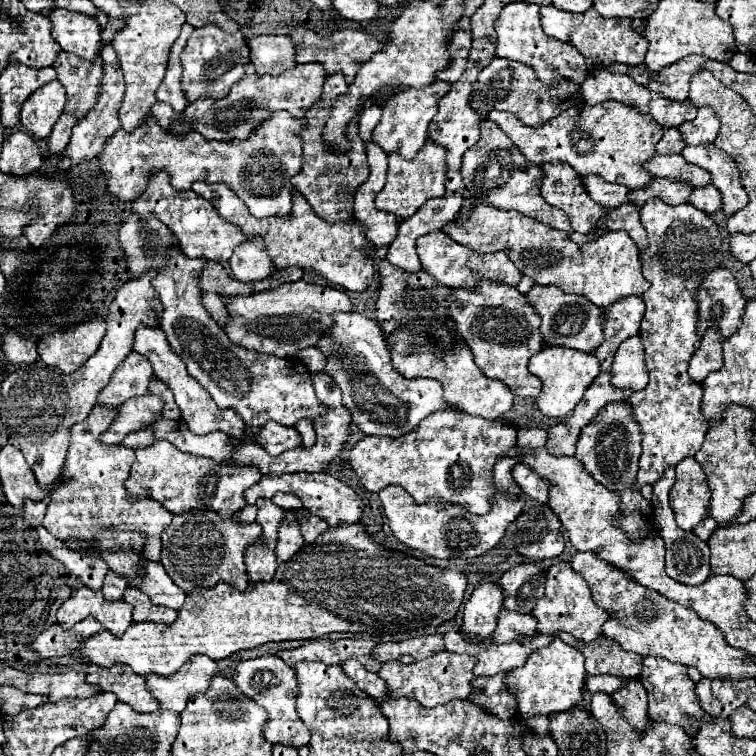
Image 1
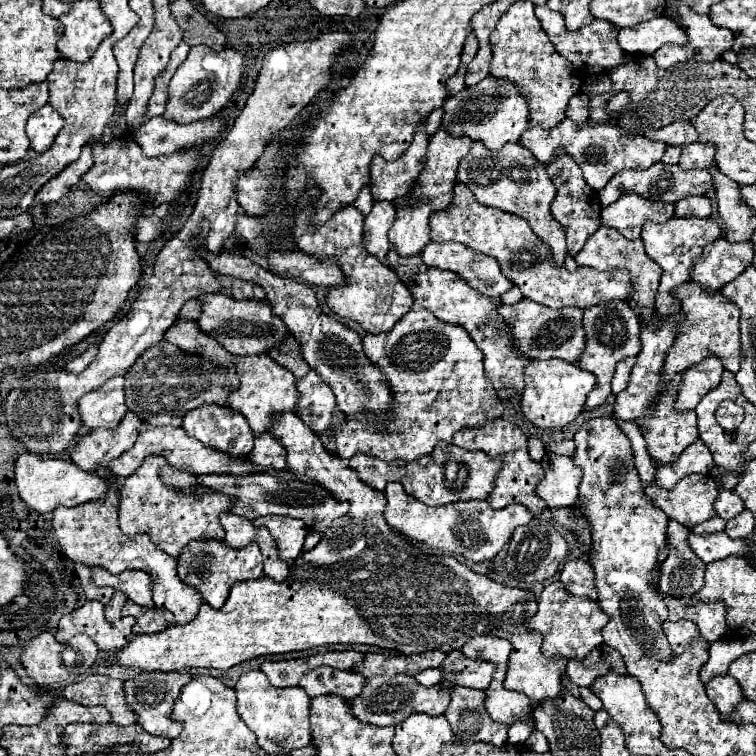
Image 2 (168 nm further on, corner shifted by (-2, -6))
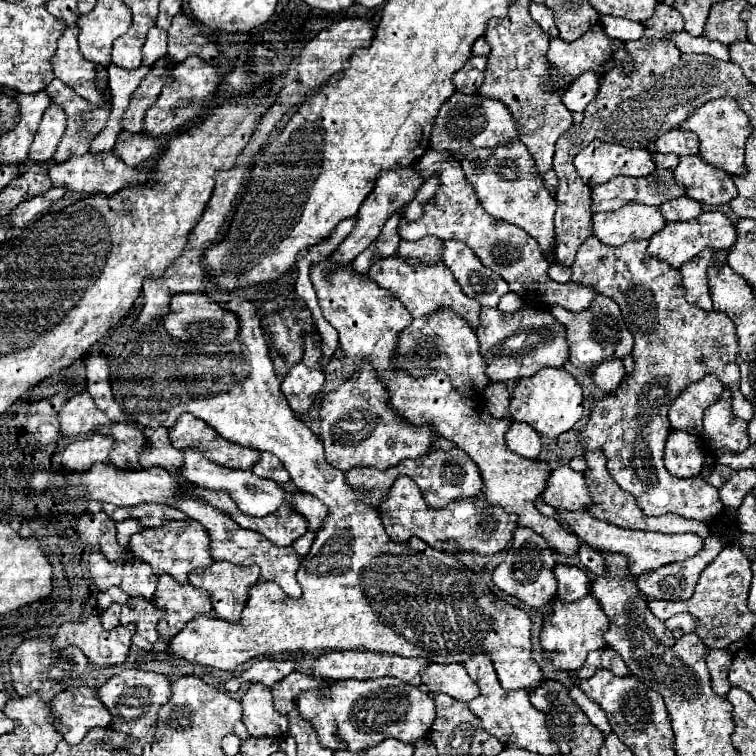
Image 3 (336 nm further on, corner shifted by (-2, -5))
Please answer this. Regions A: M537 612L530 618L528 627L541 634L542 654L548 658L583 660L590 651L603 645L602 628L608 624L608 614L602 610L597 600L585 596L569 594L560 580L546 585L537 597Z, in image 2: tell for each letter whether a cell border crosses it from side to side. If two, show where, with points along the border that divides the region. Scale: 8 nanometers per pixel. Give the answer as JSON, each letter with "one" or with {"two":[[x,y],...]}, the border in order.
{"A":"one"}

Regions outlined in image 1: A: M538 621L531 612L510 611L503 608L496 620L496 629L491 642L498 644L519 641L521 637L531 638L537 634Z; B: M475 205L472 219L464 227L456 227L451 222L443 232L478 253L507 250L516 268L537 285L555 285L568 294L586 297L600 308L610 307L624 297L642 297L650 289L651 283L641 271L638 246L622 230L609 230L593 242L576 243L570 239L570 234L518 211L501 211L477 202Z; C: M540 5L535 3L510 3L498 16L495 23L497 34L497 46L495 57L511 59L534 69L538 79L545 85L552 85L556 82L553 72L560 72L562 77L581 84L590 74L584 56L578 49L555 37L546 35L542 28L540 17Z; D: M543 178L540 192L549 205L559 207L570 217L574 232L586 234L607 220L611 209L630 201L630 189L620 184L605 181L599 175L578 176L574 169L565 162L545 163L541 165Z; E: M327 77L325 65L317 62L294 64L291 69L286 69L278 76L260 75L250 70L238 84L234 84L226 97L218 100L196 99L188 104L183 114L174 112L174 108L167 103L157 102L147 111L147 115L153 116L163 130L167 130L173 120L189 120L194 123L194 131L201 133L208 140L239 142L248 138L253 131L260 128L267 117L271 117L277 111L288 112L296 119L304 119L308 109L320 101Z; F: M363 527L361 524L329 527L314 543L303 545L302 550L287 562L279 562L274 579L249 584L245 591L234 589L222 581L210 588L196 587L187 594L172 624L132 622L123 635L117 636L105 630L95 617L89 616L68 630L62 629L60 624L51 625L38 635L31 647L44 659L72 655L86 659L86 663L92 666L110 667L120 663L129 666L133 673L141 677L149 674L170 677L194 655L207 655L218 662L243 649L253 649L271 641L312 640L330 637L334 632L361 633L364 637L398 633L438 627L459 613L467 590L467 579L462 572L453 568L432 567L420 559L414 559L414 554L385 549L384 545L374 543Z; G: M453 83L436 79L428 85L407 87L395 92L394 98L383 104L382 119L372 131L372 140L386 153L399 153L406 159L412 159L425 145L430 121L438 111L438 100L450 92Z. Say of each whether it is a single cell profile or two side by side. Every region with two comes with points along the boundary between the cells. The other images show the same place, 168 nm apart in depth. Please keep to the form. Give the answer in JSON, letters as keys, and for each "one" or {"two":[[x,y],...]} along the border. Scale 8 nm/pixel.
{"A":"one","B":"one","C":"one","D":{"two":[[583,178],[582,183],[586,192],[594,200],[610,209]]},"E":"one","F":{"two":[[104,630],[83,639],[73,650],[72,654]]},"G":"one"}

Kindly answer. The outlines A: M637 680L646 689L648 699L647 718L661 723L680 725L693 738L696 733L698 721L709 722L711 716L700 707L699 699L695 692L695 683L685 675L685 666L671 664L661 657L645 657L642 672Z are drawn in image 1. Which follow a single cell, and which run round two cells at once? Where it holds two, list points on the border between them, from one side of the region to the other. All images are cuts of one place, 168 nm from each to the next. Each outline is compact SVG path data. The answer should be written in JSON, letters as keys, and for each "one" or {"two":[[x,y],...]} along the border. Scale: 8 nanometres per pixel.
{"A":"one"}

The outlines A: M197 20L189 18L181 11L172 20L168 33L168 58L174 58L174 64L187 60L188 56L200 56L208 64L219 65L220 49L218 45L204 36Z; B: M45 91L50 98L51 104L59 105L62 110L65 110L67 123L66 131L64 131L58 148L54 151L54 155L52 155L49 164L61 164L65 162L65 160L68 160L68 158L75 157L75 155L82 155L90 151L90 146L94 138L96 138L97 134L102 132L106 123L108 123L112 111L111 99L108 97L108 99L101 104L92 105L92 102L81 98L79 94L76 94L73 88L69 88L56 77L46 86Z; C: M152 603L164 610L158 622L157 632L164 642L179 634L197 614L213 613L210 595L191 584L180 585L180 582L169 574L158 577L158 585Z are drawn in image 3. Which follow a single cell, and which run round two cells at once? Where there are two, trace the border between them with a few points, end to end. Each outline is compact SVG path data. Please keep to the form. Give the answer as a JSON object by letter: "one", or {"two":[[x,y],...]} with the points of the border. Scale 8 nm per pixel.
{"A":"one","B":"one","C":"one"}

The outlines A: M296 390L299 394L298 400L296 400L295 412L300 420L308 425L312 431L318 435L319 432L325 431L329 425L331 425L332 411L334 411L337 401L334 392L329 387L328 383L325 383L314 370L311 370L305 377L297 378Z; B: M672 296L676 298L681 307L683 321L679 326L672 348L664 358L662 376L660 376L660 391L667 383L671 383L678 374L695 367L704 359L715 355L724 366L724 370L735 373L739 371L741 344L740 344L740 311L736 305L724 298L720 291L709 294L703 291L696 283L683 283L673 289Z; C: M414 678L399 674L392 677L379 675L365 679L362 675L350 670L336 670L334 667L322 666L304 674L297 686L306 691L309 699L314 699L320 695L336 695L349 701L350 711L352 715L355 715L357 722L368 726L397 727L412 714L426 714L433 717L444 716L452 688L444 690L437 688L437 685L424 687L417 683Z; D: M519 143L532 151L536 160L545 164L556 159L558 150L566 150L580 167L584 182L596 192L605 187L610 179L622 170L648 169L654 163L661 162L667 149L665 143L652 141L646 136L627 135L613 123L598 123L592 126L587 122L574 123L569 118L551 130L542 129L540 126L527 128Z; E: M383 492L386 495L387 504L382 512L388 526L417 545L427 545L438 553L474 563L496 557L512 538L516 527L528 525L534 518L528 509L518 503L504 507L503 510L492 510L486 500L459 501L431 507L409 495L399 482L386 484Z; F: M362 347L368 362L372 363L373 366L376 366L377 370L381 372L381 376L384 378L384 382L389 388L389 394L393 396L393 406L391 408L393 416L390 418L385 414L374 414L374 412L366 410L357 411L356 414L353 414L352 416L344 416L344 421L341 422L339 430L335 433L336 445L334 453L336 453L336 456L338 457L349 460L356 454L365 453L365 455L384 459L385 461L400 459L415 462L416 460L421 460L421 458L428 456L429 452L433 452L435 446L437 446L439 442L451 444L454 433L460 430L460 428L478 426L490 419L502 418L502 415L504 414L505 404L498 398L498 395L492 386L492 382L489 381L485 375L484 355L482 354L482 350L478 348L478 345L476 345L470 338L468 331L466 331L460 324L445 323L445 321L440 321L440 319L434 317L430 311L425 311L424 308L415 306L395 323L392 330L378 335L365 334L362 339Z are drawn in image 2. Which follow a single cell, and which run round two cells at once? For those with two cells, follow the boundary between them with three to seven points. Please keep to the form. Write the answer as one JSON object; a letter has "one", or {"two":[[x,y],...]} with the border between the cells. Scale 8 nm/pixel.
{"A":"one","B":"one","C":{"two":[[366,679],[361,691],[348,700]]},"D":"one","E":"one","F":"one"}

